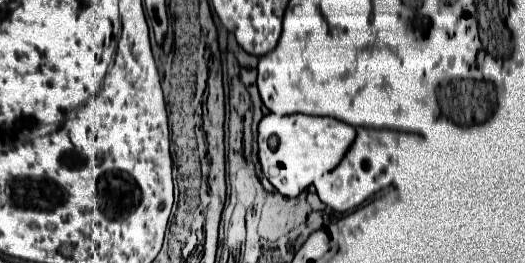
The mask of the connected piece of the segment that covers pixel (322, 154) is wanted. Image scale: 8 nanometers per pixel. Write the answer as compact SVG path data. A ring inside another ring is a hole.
M266 115L258 125L258 157L264 177L286 197L298 197L316 177L330 173L356 139L356 129L332 117L310 115ZM276 139L276 145L272 145Z

